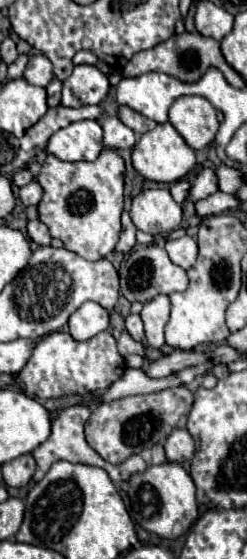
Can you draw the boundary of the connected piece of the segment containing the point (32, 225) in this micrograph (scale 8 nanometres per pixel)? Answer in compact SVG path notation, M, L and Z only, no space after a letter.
M29 220L27 222L27 234L39 246L49 246L49 242L51 242L49 230L47 230L47 226L41 220Z

